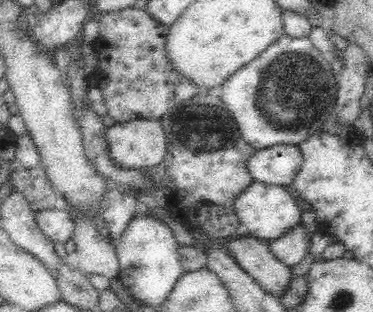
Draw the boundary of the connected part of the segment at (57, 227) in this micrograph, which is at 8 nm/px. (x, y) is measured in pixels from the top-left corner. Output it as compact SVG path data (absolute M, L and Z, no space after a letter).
M59 208L36 213L38 227L53 242L66 243L73 240L75 225L67 210Z

